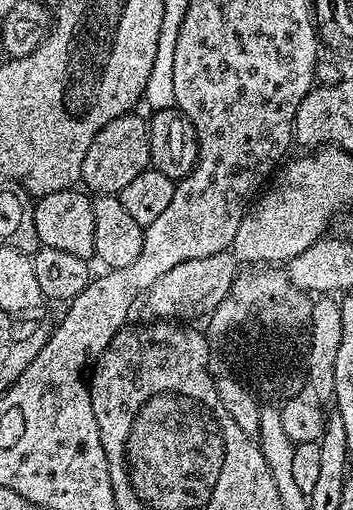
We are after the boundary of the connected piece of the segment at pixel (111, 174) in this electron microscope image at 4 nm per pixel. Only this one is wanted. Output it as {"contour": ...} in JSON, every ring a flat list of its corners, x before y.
{"contour":[[129,113,110,121,110,125,106,125,100,130,98,137,94,137,94,141,90,141,90,149,86,149,86,161,82,161,82,173,80,174,83,186,89,192,94,191,92,193,97,196,119,196,120,191,126,189,126,185,130,185,130,181,134,181,134,177,138,177,138,173,149,170,152,158,150,157,148,119,136,114]]}

